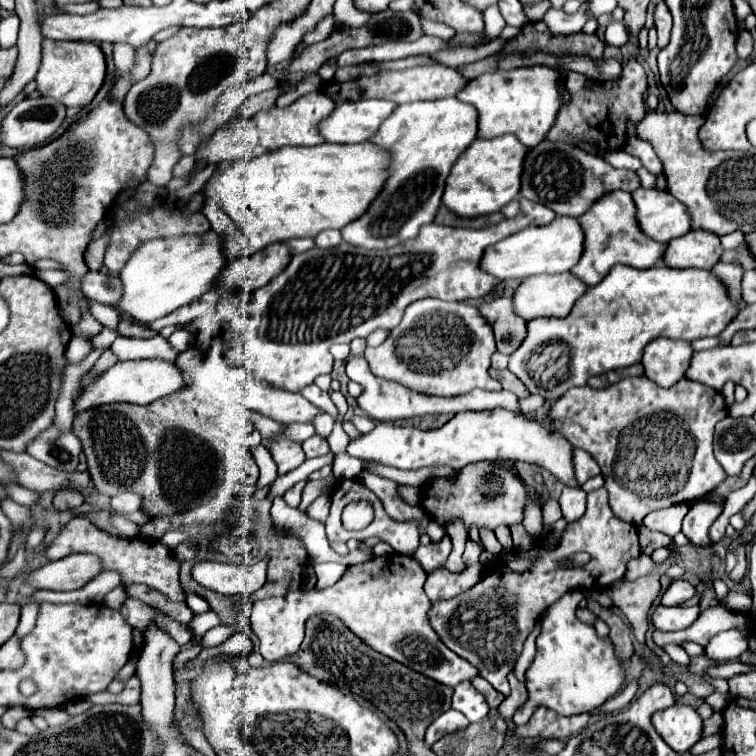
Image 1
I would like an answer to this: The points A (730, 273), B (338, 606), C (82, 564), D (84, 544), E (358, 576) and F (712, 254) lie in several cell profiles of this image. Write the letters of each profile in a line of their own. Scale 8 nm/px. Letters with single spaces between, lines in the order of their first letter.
A
B E
C
D
F

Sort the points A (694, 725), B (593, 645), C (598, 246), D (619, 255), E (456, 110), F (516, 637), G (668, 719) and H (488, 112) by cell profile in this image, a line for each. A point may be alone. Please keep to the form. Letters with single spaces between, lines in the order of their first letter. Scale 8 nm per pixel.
A G
B
C D
E
F
H

